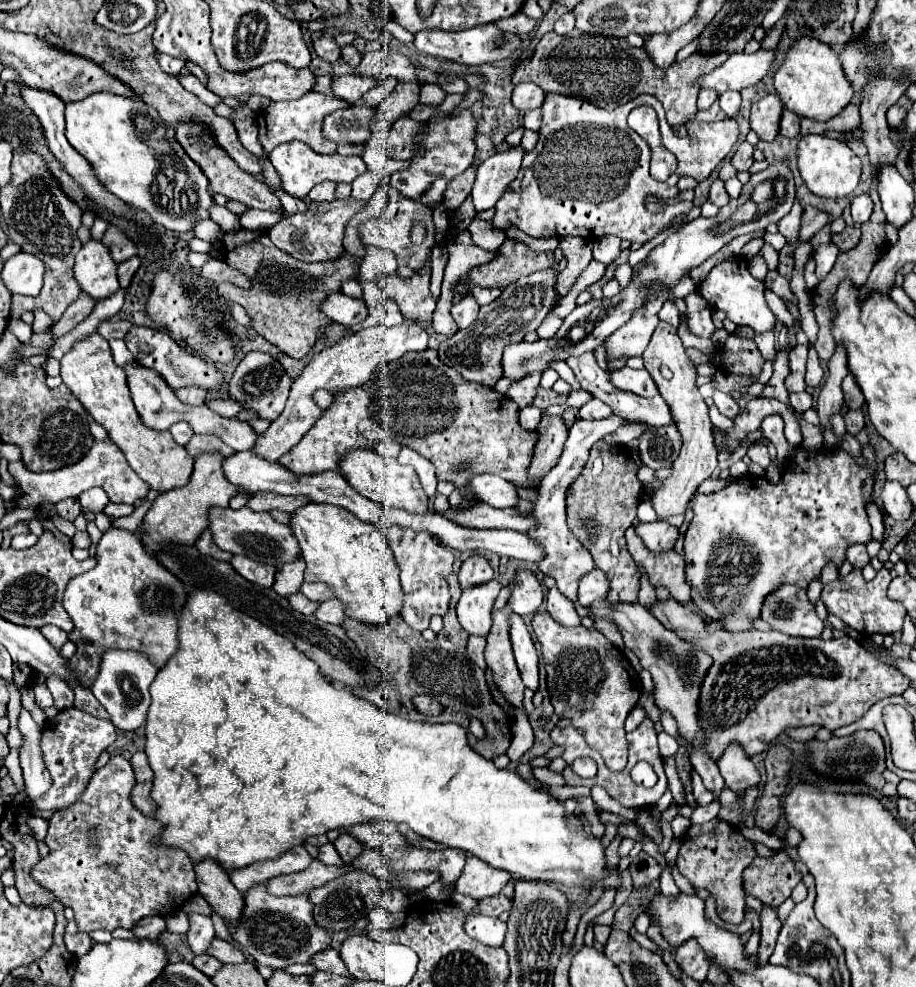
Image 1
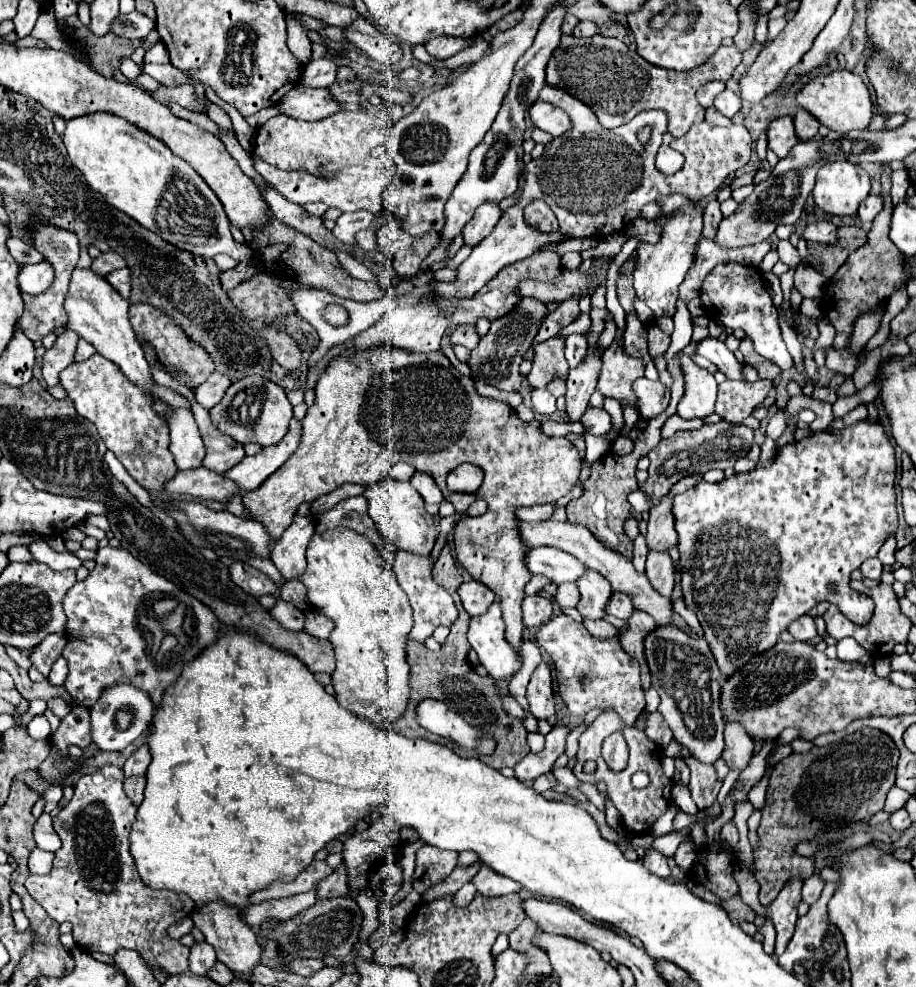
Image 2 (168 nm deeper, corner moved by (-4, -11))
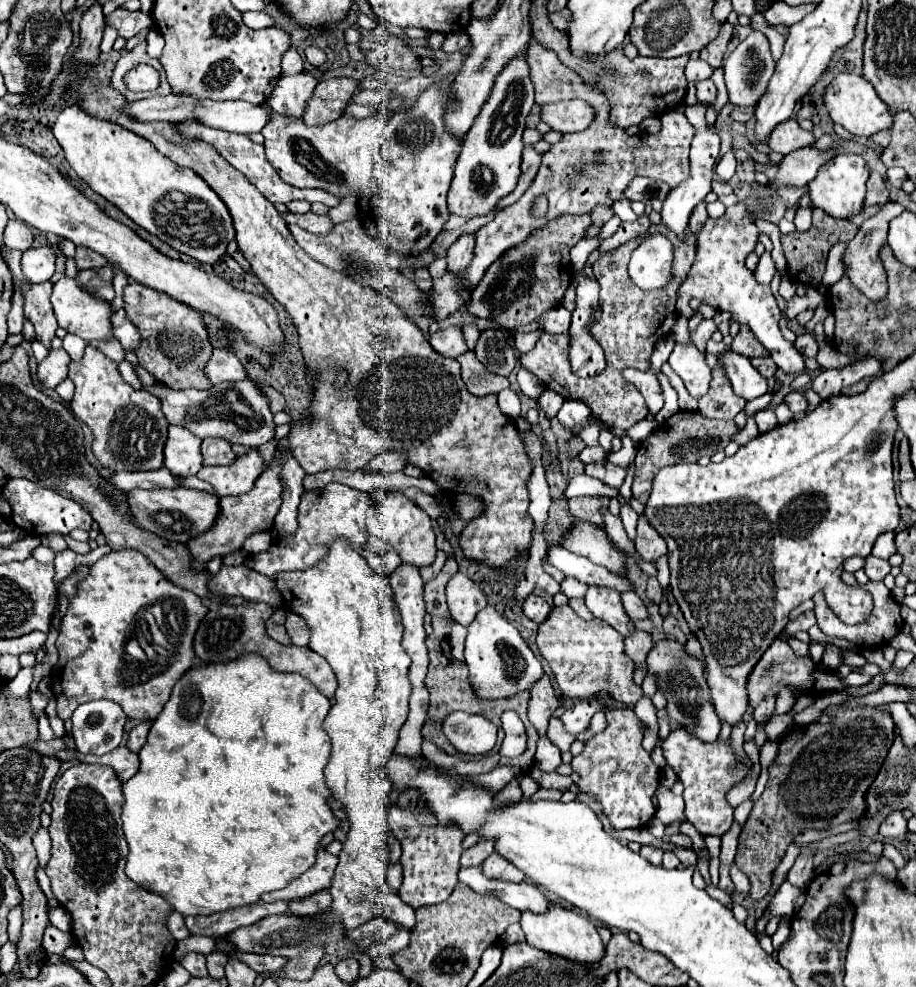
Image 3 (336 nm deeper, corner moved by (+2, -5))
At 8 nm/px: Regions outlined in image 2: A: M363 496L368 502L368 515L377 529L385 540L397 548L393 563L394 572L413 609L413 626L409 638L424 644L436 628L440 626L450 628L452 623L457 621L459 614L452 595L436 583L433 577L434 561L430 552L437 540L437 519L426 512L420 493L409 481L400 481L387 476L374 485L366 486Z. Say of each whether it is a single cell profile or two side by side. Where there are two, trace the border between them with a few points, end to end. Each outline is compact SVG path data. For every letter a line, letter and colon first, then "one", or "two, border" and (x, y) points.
A: two, border (397, 549), (402, 548), (423, 555), (429, 554)

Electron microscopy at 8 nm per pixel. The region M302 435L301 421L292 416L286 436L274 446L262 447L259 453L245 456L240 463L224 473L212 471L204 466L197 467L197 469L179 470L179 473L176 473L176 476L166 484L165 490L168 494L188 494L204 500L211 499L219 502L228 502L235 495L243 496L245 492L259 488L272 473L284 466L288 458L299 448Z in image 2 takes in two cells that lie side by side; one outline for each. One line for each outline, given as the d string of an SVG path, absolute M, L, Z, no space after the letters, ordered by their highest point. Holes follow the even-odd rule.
M292 416L283 440L274 446L262 447L255 455L245 456L240 463L224 472L225 477L238 483L244 492L259 488L295 453L302 435L301 421Z
M204 466L197 469L179 470L166 484L168 494L188 494L204 500L228 502L235 495L245 494L238 483L225 477L224 473Z

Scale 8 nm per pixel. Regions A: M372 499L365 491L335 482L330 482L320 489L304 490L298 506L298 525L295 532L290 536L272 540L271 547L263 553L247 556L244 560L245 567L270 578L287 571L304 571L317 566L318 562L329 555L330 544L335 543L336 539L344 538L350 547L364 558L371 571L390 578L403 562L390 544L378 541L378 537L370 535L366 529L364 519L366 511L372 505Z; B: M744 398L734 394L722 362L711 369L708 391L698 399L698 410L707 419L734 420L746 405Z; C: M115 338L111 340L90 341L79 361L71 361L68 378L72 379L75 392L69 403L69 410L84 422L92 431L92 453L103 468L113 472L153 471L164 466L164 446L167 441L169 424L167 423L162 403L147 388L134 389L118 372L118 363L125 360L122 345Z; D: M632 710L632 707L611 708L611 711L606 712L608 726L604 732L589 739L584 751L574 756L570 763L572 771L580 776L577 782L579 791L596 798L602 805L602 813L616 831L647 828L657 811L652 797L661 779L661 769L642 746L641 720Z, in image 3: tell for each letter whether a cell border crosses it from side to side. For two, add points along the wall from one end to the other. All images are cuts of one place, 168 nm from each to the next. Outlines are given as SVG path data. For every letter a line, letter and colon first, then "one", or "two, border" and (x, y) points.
A: one
B: one
C: two, border (88, 343), (97, 347), (117, 364)
D: one

